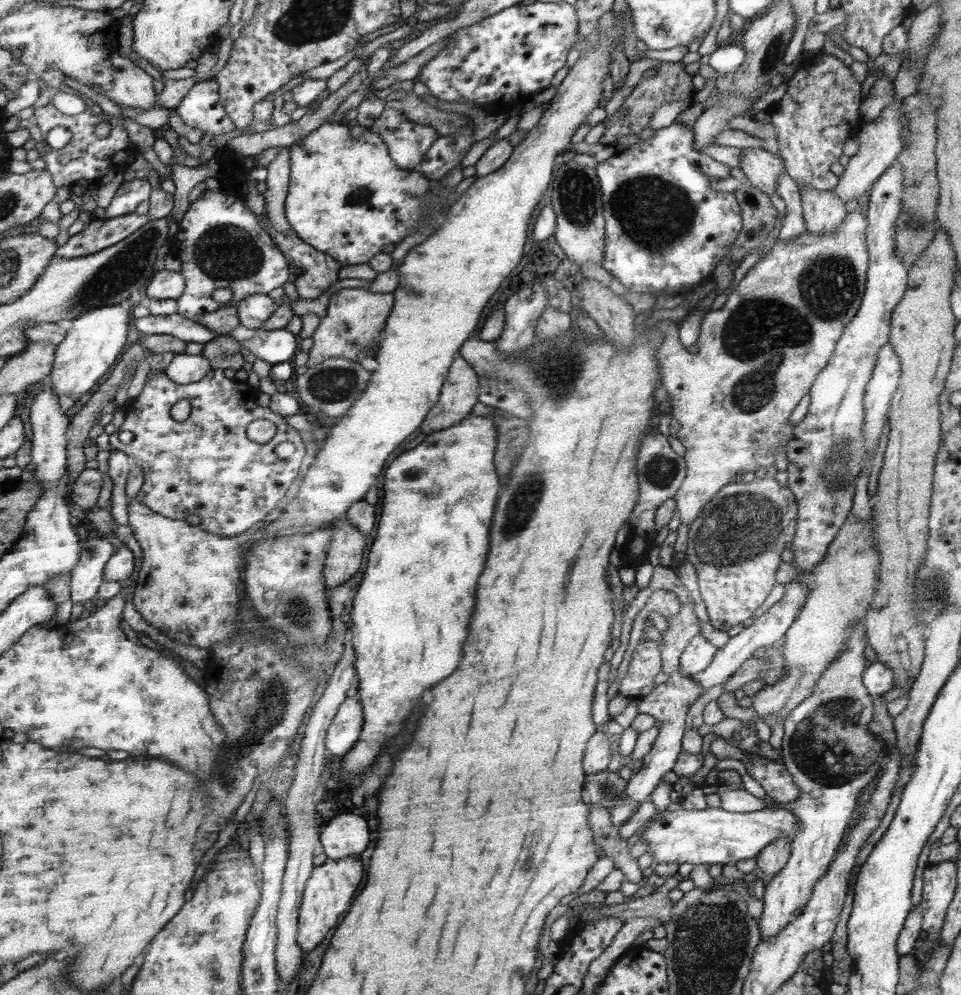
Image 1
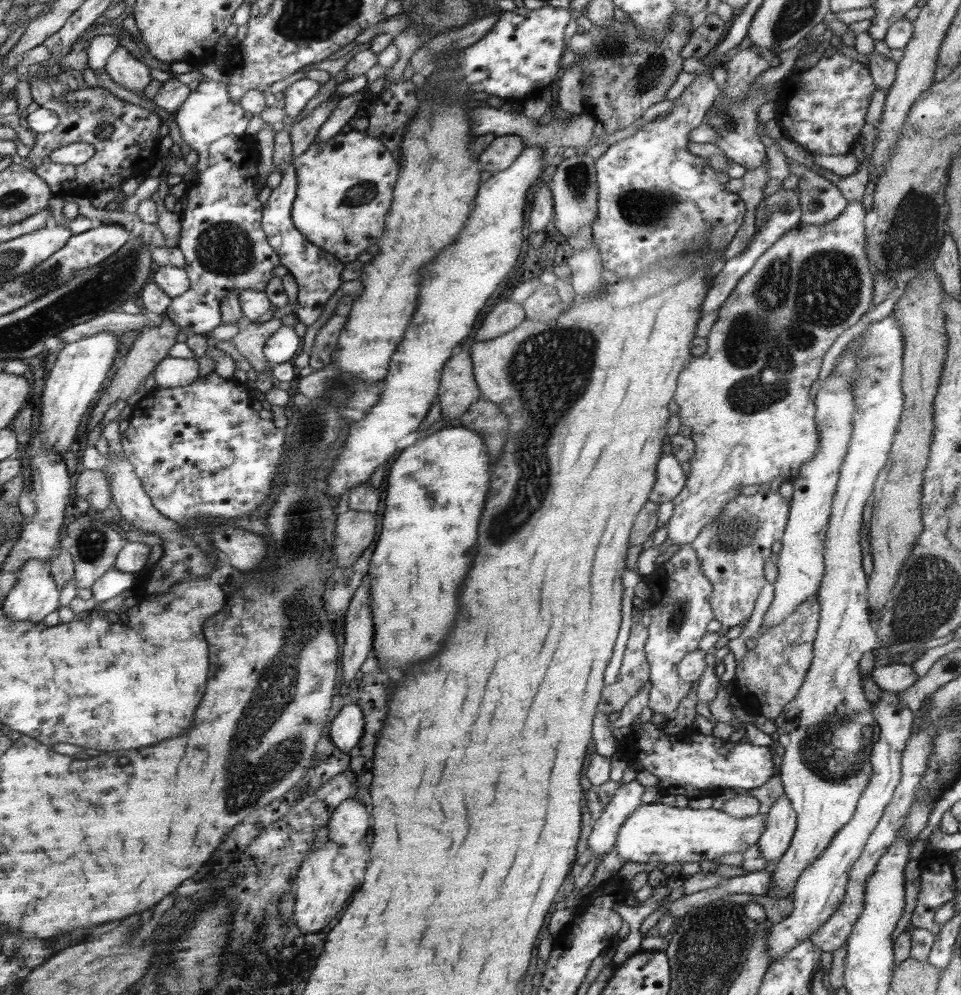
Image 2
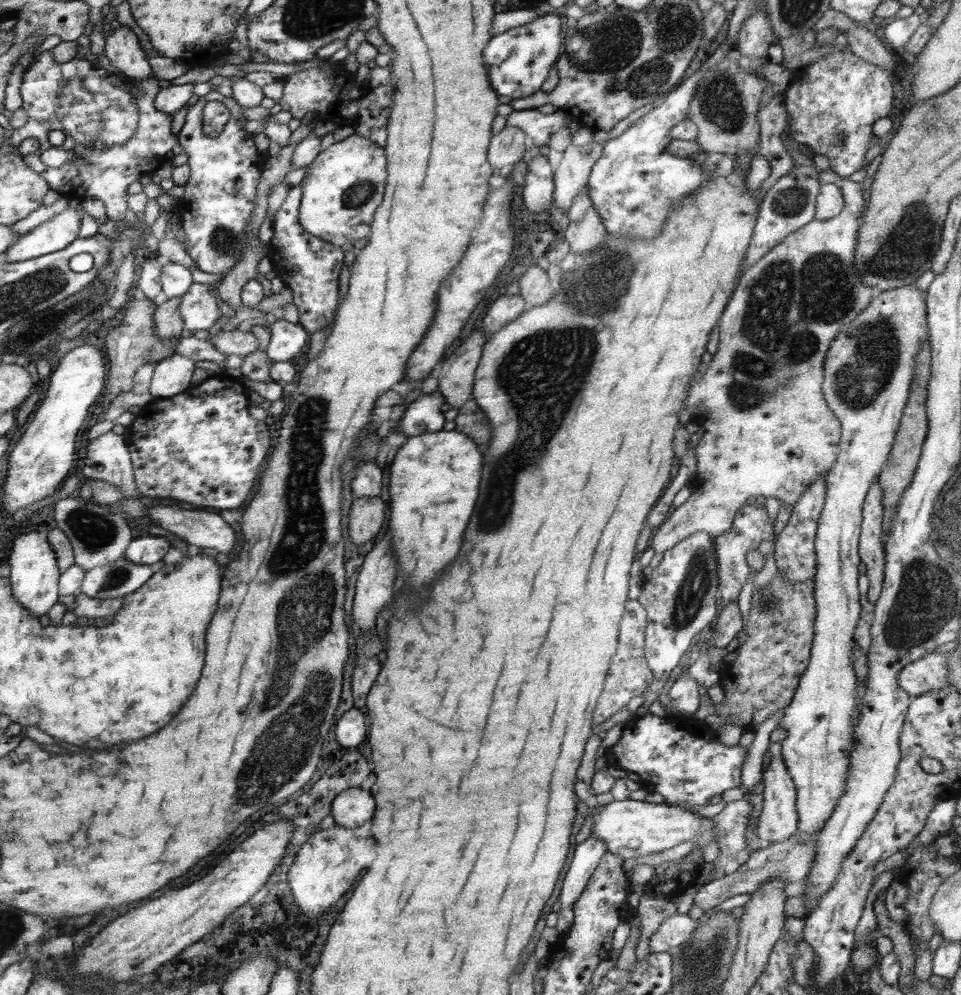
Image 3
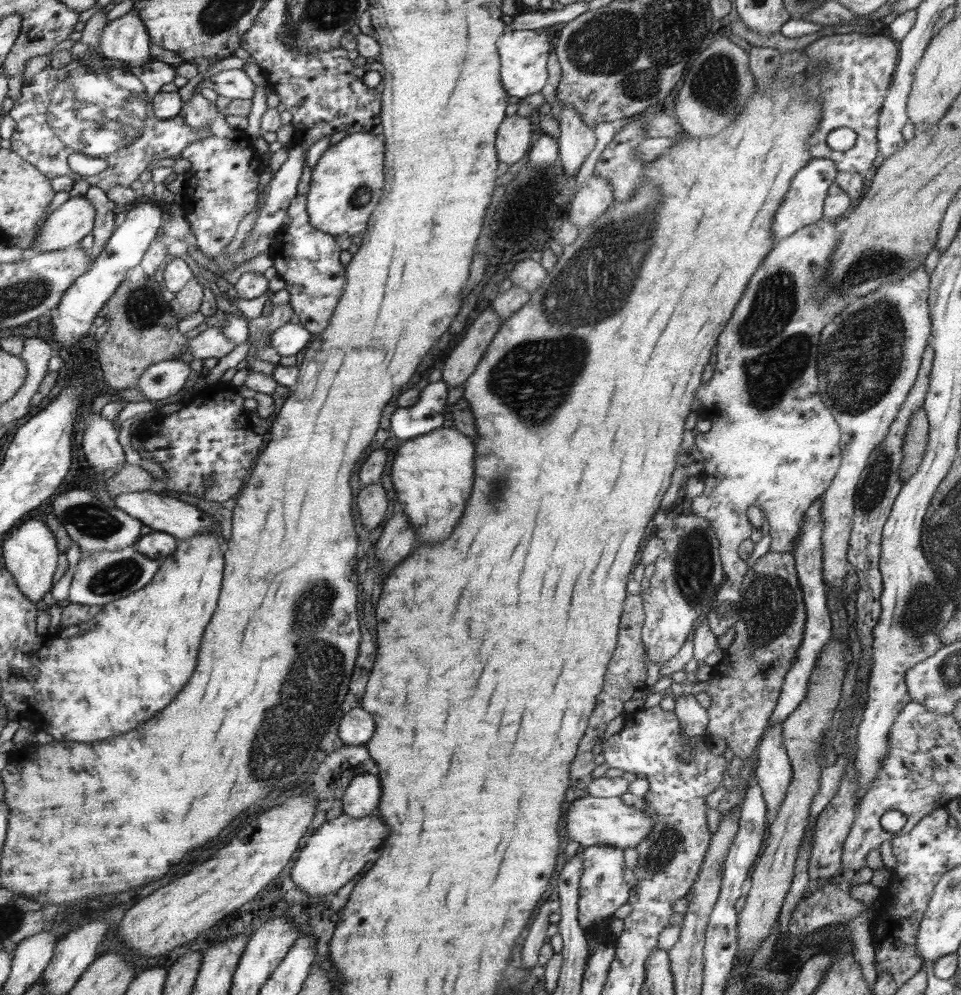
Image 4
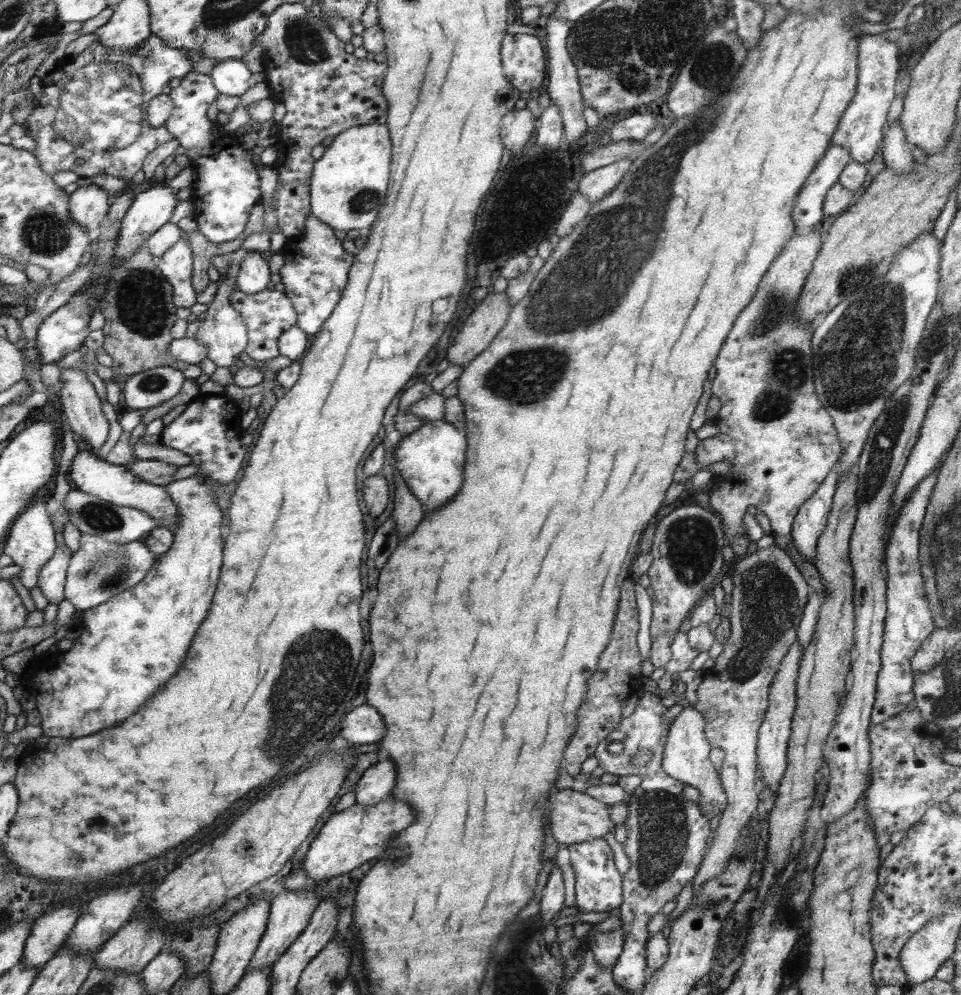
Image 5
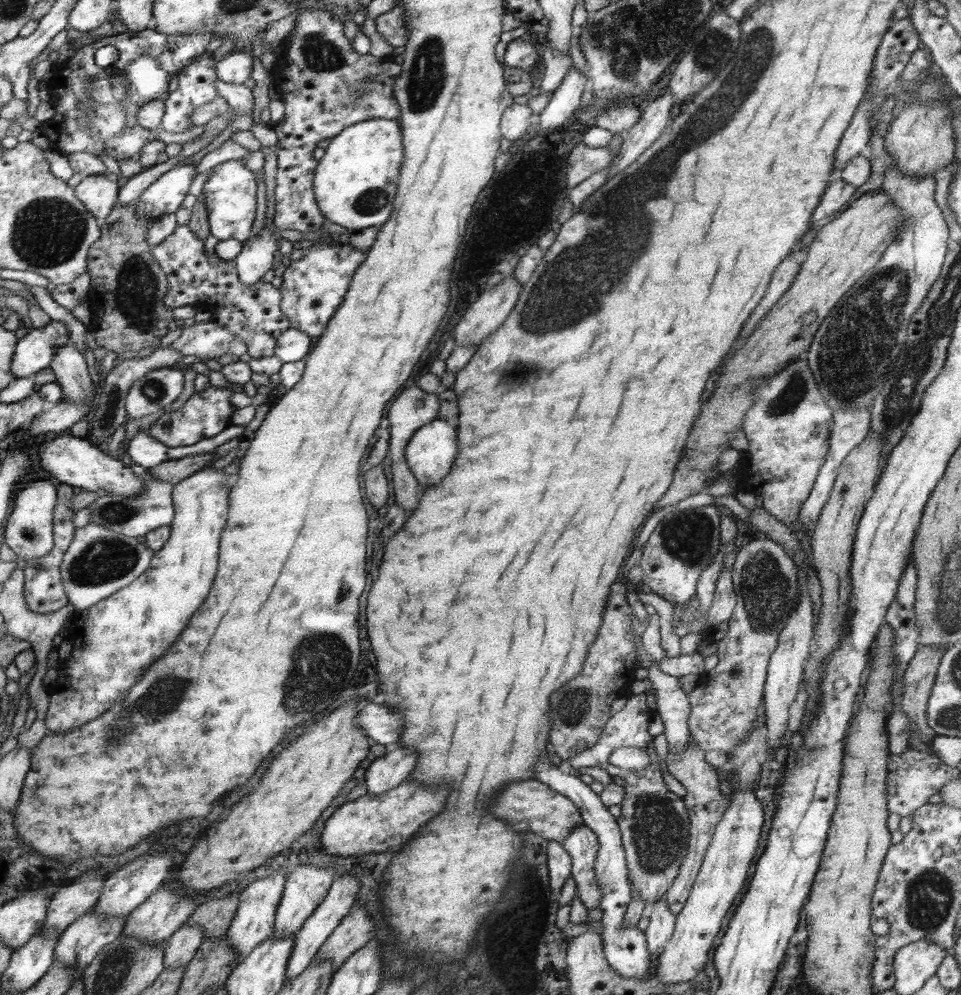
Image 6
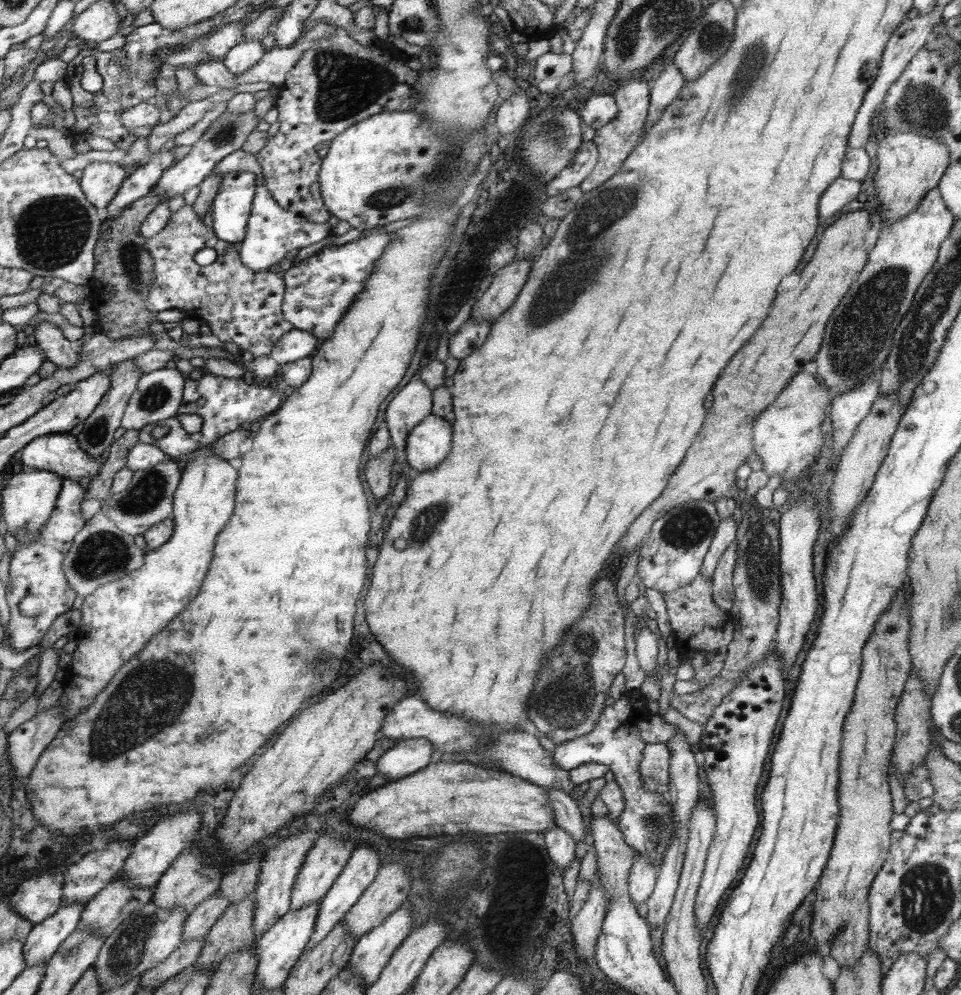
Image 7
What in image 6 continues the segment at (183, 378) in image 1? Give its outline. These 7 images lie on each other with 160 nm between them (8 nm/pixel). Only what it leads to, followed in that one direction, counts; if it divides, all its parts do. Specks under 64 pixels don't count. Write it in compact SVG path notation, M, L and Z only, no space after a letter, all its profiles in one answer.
M176 367L159 368L134 382L126 396L128 418L146 416L169 406L183 390L183 372Z

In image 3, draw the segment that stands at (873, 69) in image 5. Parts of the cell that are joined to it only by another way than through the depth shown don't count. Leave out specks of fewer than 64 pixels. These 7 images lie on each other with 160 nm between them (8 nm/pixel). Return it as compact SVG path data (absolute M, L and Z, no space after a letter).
M839 34L831 40L829 44L823 44L823 46L819 46L820 49L824 50L823 56L817 58L814 62L810 63L807 67L801 68L800 70L794 71L794 76L792 75L792 84L787 86L787 89L782 94L783 106L786 114L788 115L788 120L790 120L790 129L789 134L799 142L799 144L804 147L805 151L808 154L821 154L822 156L827 156L830 160L833 160L831 163L831 169L834 172L840 174L842 177L850 178L851 174L854 174L856 171L860 169L866 169L868 166L868 162L865 162L866 156L865 154L868 152L868 144L872 137L872 127L873 124L880 118L888 117L890 111L893 109L892 100L894 97L894 86L890 81L890 72L872 64L870 62L866 62L862 57L856 56L852 50L845 50L844 47L846 45L846 39L842 34Z

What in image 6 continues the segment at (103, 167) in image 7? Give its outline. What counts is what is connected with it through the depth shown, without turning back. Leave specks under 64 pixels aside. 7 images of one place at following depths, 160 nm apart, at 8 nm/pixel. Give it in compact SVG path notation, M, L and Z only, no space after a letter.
M106 174L83 177L74 189L82 204L89 209L100 224L103 224L117 205L121 187L120 181L110 181Z

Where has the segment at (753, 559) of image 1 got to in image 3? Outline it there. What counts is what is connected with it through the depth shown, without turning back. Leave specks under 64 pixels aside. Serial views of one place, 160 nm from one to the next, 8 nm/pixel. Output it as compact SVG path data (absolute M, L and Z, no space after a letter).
M742 505L736 511L733 525L727 533L713 537L713 547L717 558L718 595L720 605L737 601L742 586L748 577L753 574L753 568L748 564L747 552L757 550L762 540L773 540L774 521L768 515L765 506Z

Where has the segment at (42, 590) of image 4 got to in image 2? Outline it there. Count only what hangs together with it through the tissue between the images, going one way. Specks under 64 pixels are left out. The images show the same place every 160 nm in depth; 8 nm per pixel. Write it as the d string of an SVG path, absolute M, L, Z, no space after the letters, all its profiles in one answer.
M31 559L21 569L13 590L4 597L4 611L8 619L14 622L42 622L50 612L58 610L58 598L60 598L60 590L50 574L49 561Z

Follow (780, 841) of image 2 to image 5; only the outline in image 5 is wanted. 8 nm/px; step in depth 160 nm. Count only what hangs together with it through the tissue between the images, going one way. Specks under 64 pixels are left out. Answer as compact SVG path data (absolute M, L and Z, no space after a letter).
M795 640L786 656L779 664L779 669L769 690L769 707L766 716L759 728L756 756L762 772L760 778L764 779L767 788L774 794L778 791L782 777L787 769L787 746L791 735L791 720L796 708L796 677L800 666L804 648Z

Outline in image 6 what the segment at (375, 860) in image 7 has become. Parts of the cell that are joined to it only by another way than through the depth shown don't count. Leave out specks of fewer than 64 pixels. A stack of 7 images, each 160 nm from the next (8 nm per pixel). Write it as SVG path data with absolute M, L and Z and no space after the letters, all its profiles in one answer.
M344 873L344 875L336 878L332 887L329 889L329 894L322 900L320 906L313 912L308 922L295 934L297 937L297 946L294 948L291 959L289 960L286 979L296 978L312 964L316 954L318 954L318 950L328 940L330 934L339 926L340 921L352 911L352 904L356 900L356 895L360 887L360 878L357 879L354 875L351 876L350 873Z

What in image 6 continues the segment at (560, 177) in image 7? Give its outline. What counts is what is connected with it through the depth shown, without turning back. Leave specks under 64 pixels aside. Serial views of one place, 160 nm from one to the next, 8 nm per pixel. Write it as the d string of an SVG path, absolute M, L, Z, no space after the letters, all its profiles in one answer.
M582 142L578 143L568 157L567 185L570 188L584 182L596 171L609 168L612 161L613 150L609 146L591 149Z

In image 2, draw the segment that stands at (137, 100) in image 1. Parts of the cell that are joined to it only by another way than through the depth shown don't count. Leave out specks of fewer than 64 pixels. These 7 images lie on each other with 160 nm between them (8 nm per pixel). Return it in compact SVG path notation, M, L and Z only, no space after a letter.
M120 43L108 57L105 70L112 82L136 94L141 94L153 79L150 75L150 67L132 57L126 47Z

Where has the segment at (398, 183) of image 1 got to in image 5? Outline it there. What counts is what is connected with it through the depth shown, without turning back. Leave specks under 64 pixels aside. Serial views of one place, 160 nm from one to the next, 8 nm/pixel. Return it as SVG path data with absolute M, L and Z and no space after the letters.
M366 124L361 127L352 127L336 136L334 142L326 147L323 157L314 164L312 186L309 190L312 194L312 214L318 217L318 220L325 221L326 224L330 225L330 228L344 231L360 230L363 234L368 234L373 223L377 220L389 190L392 148L390 128L386 124Z

